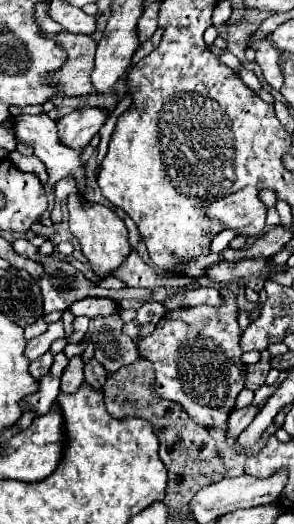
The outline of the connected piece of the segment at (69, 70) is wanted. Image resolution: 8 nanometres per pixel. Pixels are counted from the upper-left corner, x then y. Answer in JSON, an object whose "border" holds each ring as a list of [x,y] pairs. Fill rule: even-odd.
{"border":[[[60,33],[60,35],[48,35],[60,41],[64,51],[68,53],[68,61],[64,67],[56,73],[56,81],[60,91],[66,95],[90,95],[92,93],[92,63],[96,53],[96,41],[90,35],[72,35],[72,33]]]}

